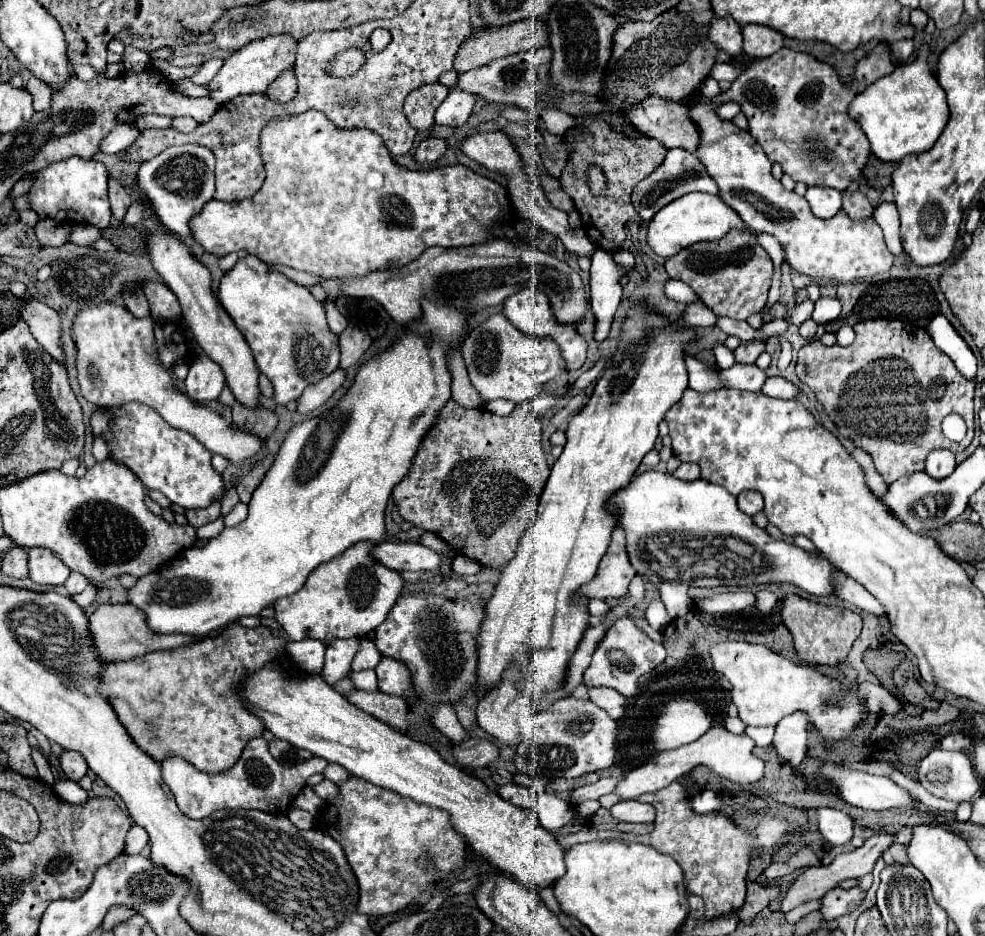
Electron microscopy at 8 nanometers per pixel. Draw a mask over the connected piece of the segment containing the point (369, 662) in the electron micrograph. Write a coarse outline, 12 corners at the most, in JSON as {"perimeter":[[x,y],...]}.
{"perimeter":[[361,637],[353,671],[375,669],[381,653],[375,643]]}

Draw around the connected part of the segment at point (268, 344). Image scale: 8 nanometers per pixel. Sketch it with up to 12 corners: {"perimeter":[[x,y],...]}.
{"perimeter":[[253,255],[219,303],[297,401],[339,367],[323,303]]}

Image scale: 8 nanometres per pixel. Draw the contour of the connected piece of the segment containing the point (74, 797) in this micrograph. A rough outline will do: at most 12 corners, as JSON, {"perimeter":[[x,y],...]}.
{"perimeter":[[59,779],[55,793],[69,803],[85,803],[87,791],[71,779]]}

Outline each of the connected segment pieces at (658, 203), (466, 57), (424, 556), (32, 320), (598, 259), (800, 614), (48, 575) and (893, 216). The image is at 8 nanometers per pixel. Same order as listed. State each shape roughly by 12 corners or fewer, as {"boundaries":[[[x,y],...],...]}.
{"boundaries":[[[685,149],[631,193],[643,221],[691,191],[717,195],[705,165]],[[537,19],[475,31],[459,49],[455,69],[477,69],[519,51],[549,47]],[[383,541],[375,559],[395,571],[437,571],[421,543]],[[29,295],[21,317],[33,337],[59,365],[61,319],[53,309]],[[595,249],[591,305],[595,339],[609,335],[629,271],[611,253]],[[797,595],[783,625],[811,665],[843,665],[861,615]],[[29,549],[29,577],[63,585],[69,567],[49,549]],[[879,203],[871,215],[893,255],[901,255],[895,203]]]}

